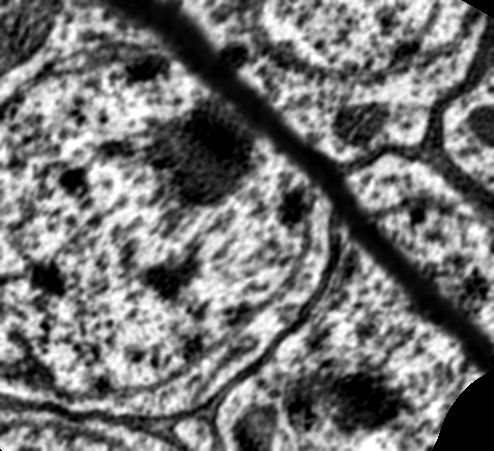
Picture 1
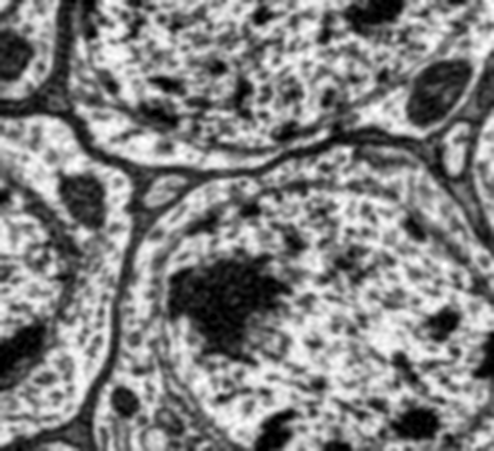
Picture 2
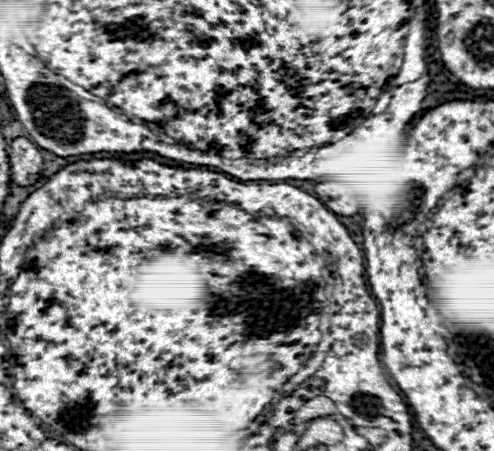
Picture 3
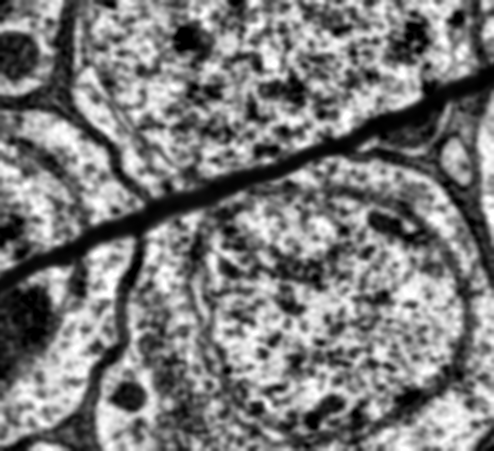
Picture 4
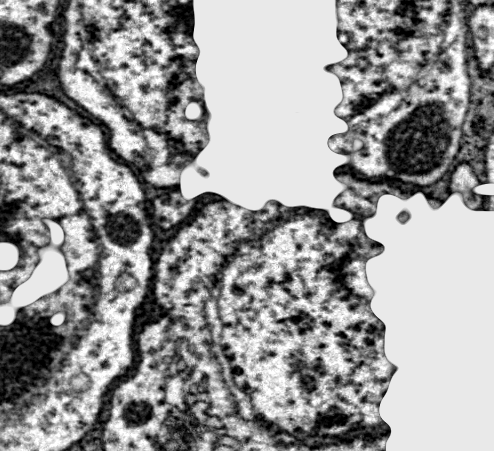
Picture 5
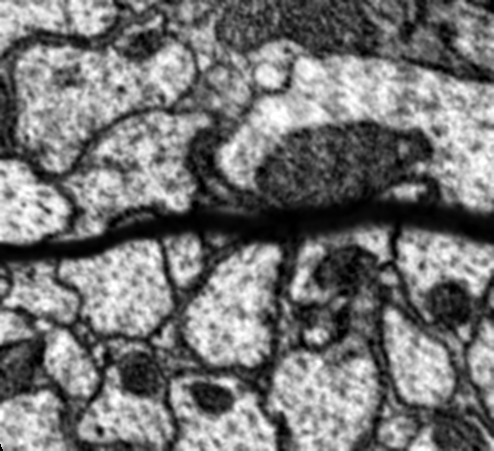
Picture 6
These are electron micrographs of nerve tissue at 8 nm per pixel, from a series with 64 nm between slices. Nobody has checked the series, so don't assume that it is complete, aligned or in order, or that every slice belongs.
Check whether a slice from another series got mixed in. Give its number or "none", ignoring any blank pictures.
6

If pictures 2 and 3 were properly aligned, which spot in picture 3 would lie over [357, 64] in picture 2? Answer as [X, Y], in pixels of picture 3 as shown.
[150, 84]

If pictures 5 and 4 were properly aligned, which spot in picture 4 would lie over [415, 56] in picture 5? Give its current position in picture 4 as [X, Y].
[424, 77]

